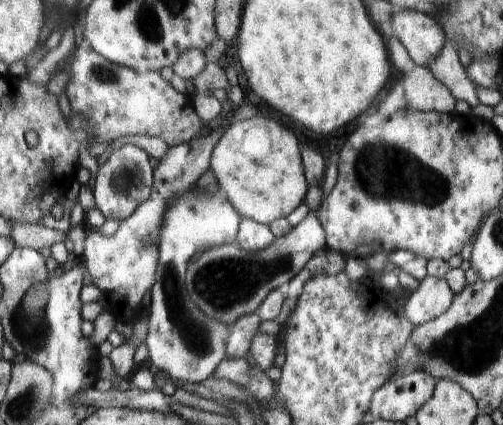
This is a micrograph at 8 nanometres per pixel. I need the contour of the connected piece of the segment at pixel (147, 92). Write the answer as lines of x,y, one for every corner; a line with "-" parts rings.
85,45
80,47
76,47
72,52
71,56
66,61
67,66
71,72
70,81
66,87
65,94
69,99
71,108
74,112
81,114
86,117
88,123
90,123
90,129
95,133
95,137
91,135
94,141
91,143
93,145
95,142
113,142
115,139
120,139
121,137
125,138
127,136
152,136
159,137
163,139
169,148
173,148
174,146
179,146
180,144
192,141
194,138
203,136
205,133
209,131
208,125
203,124
201,119
197,116
197,113
194,111
194,107
192,105
191,98
187,94
177,93
175,89
173,89
172,85
167,82
161,76
159,70
151,70
151,71
139,71
133,68
127,68
124,66
119,66
118,64
113,64
111,61
107,61
103,59
103,57
99,56
97,52
93,51
93,49
89,48

